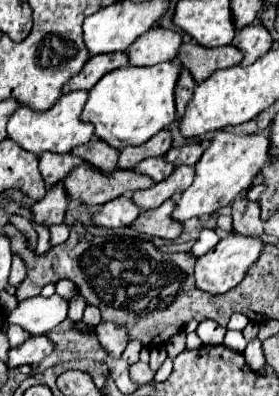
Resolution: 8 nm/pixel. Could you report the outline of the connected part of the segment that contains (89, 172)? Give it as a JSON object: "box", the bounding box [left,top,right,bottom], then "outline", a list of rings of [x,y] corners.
{"box":[64,165,152,207],"outline":[[[78,165],[64,179],[64,189],[70,199],[78,199],[80,203],[94,207],[104,205],[120,195],[130,195],[136,189],[152,187],[152,179],[146,175],[138,175],[136,171],[116,169],[114,173],[96,173],[92,165]]]}

